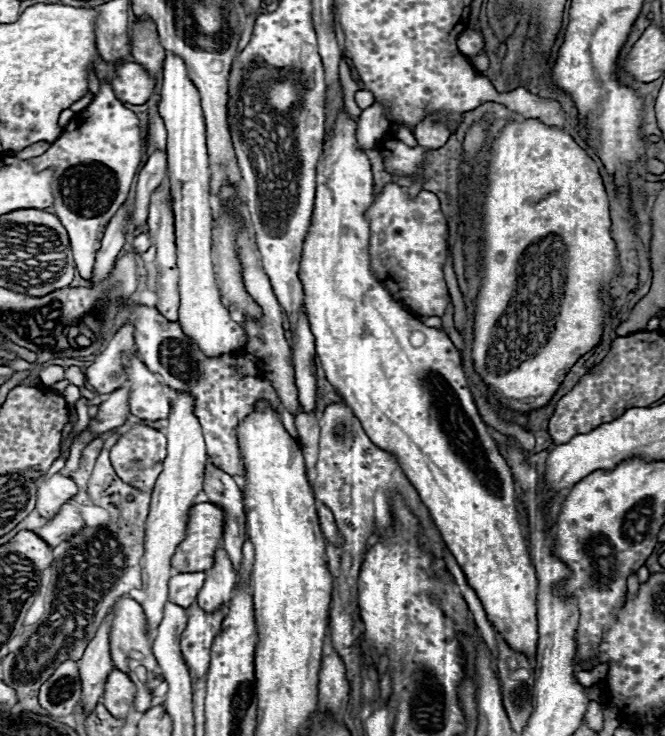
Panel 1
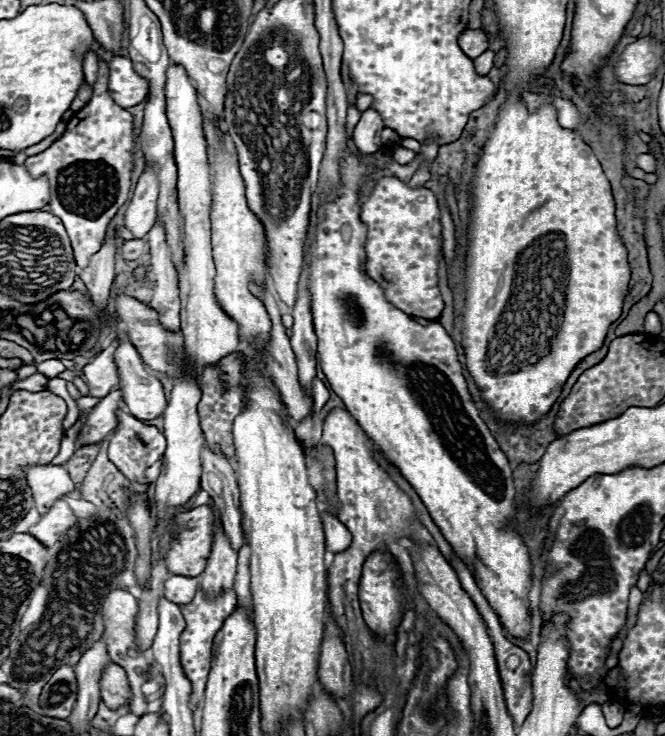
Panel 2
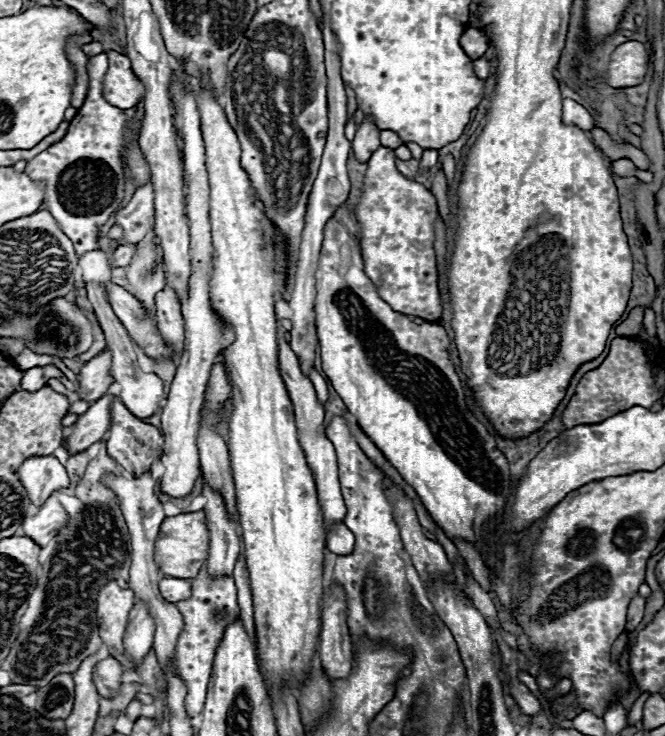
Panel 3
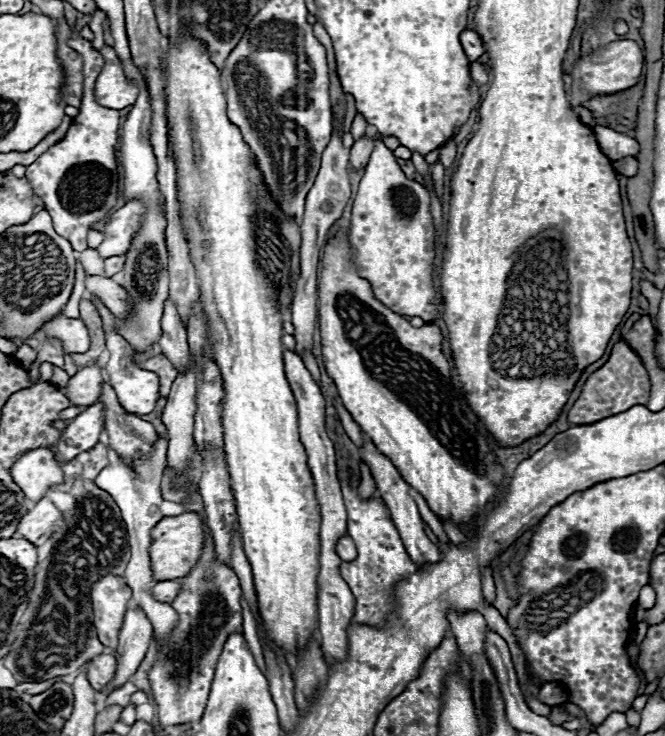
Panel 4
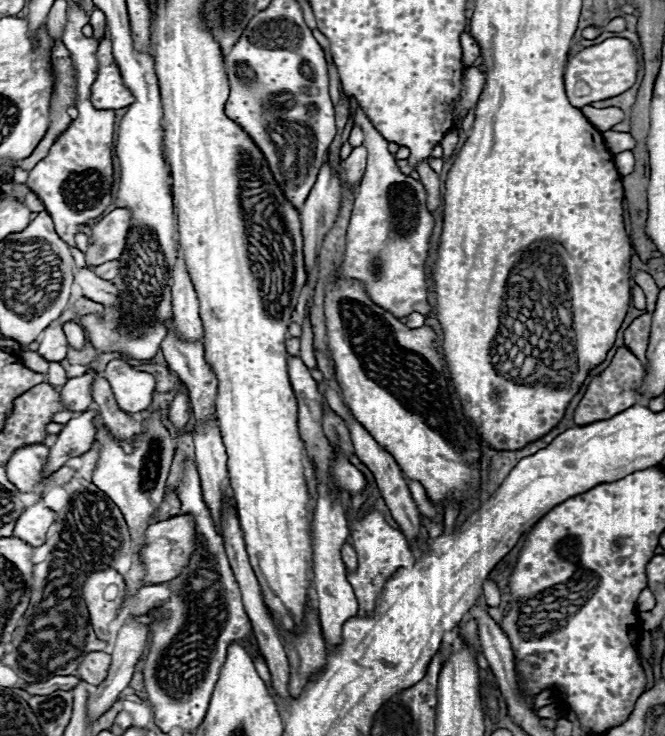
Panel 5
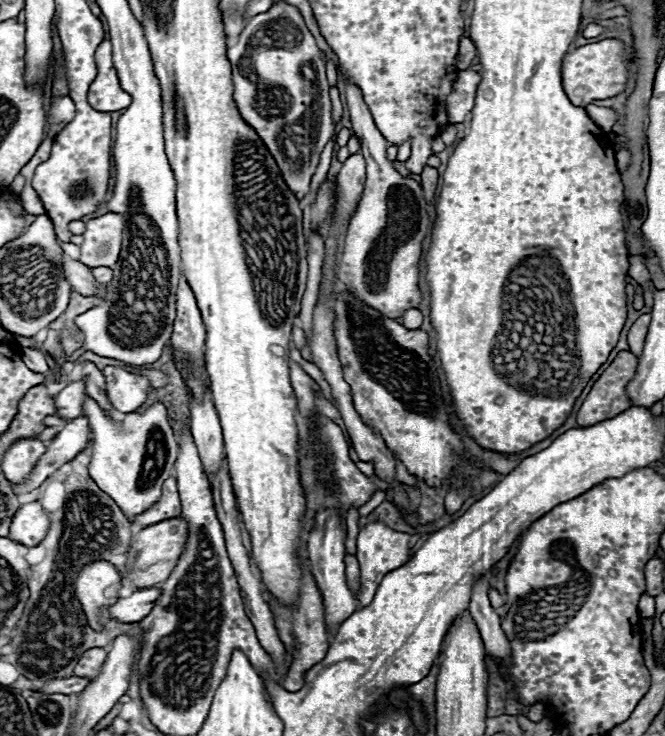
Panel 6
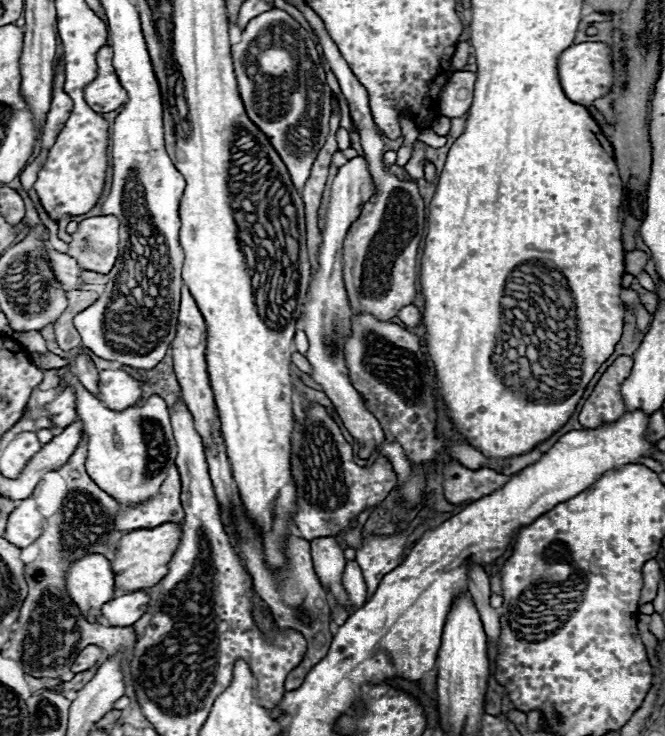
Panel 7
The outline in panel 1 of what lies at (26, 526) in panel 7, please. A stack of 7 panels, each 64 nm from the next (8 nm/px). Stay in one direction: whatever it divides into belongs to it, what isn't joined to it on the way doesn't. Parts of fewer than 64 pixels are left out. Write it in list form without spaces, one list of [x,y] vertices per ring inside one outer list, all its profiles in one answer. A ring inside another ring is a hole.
[[[62,504],[62,508],[50,520],[46,520],[42,528],[34,528],[32,532],[36,532],[48,546],[54,548],[60,542],[68,540],[68,536],[74,530],[80,530],[82,526],[84,526],[84,520],[78,508],[74,508],[72,504]]]

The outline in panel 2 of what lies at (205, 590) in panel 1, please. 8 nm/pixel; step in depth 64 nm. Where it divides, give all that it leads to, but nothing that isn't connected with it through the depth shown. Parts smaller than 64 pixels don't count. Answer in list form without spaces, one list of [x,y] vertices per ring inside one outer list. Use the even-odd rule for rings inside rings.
[[[218,522],[206,570],[204,574],[200,574],[200,584],[208,594],[216,594],[224,588],[232,588],[236,574],[236,556],[238,552],[232,548],[222,522]]]

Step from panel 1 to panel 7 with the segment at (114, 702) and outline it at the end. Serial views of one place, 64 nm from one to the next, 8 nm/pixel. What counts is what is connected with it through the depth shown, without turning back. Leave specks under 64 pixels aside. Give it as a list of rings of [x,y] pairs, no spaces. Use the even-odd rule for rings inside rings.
[[[86,646],[86,648],[78,654],[78,658],[74,660],[74,664],[72,664],[72,672],[78,674],[78,672],[84,672],[84,670],[92,668],[92,666],[98,662],[100,654],[102,654],[102,650],[100,650],[98,646]]]

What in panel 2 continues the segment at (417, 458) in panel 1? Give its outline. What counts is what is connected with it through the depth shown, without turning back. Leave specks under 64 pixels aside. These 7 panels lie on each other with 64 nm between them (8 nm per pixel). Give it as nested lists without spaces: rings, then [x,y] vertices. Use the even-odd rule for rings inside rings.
[[[344,152],[340,166],[344,186],[338,200],[324,202],[320,206],[322,220],[310,248],[312,320],[318,336],[320,366],[330,382],[330,388],[344,400],[346,410],[356,418],[380,452],[412,484],[456,554],[468,568],[474,568],[474,578],[490,606],[500,616],[502,626],[510,632],[510,636],[528,638],[532,634],[528,604],[532,566],[522,538],[510,526],[516,512],[512,468],[470,398],[454,340],[448,336],[444,326],[438,322],[422,326],[408,314],[392,308],[392,304],[384,300],[382,288],[366,274],[366,228],[360,222],[358,200],[358,190],[366,182],[366,164],[362,164],[358,156]]]

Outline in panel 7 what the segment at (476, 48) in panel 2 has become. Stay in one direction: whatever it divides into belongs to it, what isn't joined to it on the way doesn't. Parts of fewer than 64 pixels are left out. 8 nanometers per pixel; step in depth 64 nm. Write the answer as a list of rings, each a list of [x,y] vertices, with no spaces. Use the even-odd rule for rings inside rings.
[[[460,42],[456,52],[454,52],[454,58],[452,58],[452,68],[454,70],[462,70],[462,66],[468,64],[468,58],[470,58],[470,44],[468,42]]]

